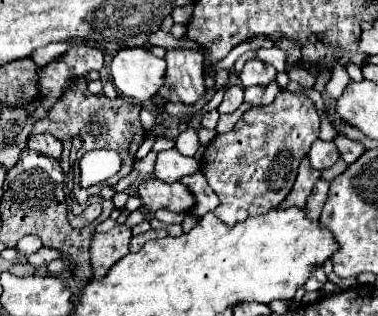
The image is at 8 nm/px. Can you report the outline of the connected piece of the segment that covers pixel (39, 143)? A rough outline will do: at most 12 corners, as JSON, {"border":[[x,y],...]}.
{"border":[[51,134],[31,136],[29,148],[61,158],[63,144]]}

